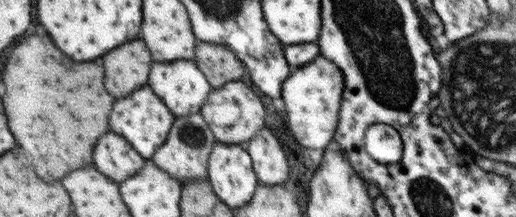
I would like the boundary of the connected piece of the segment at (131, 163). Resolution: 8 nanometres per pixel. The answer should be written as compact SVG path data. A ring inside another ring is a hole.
M108 131L100 143L96 143L96 163L100 173L119 184L142 170L146 160L120 135Z

